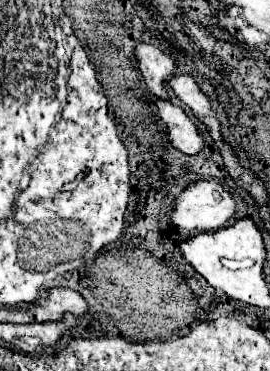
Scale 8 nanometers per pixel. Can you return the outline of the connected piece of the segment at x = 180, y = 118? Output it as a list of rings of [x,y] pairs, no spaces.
[[[155,100],[157,106],[157,116],[165,122],[167,126],[167,136],[169,136],[169,144],[187,154],[199,154],[205,148],[205,140],[201,138],[197,126],[189,120],[189,116],[179,108],[173,106],[169,100]]]

